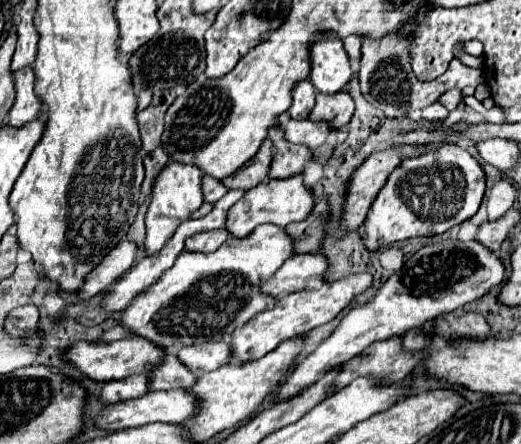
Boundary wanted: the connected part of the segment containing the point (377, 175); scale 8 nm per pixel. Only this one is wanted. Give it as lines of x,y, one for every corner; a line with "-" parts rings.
418,144
414,148
382,148
382,152
372,152
372,156
354,172
354,176
350,178
350,186
348,186
348,196
346,196
346,208
344,208
344,222
342,226
348,230
358,228
360,224
364,224
366,214
370,210
370,204
374,204
374,196
378,194
378,190
382,190
382,184
386,182
386,176
390,176
390,172
394,172
392,168
398,168
398,164
410,156
422,156
426,152
436,150
442,144

